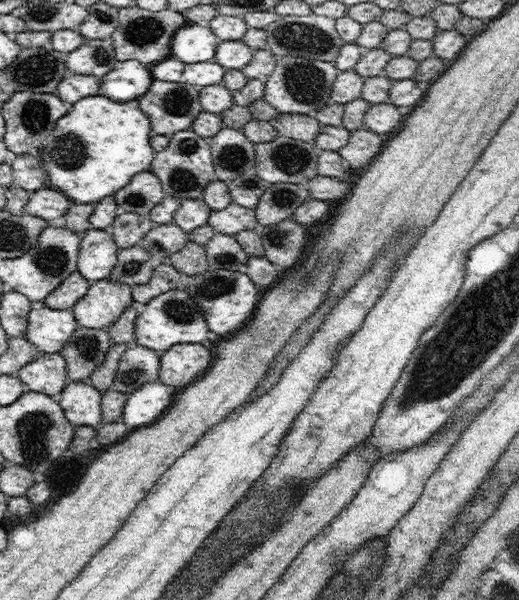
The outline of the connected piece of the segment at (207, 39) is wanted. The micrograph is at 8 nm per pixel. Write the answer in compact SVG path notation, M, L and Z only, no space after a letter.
M187 24L180 28L172 39L171 54L187 63L211 62L221 41L209 26Z

